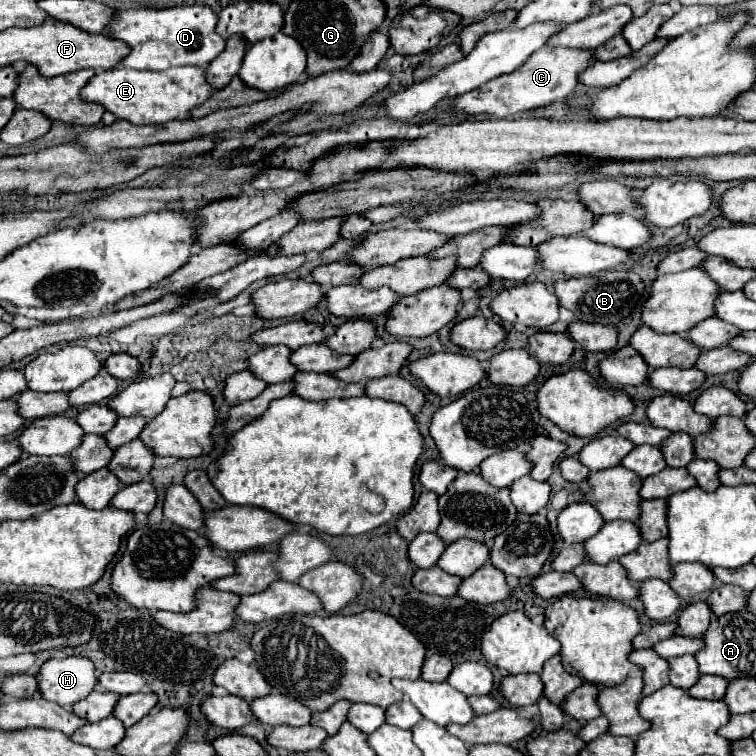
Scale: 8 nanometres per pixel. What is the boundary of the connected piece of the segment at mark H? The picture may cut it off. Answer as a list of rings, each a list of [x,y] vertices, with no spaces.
[[[81,656],[49,658],[39,670],[37,684],[41,698],[67,708],[93,692],[97,674],[93,662]]]

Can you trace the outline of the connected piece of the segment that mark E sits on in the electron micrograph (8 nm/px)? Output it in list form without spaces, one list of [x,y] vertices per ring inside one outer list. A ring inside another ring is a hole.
[[[117,66],[93,76],[85,90],[81,90],[81,98],[89,102],[101,102],[105,110],[109,110],[117,120],[127,120],[135,126],[161,126],[169,120],[189,120],[191,110],[213,96],[215,88],[209,86],[205,74],[207,70],[201,66],[179,66],[163,72],[145,72]]]

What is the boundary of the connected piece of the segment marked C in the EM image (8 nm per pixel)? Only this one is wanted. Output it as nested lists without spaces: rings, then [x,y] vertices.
[[[543,46],[515,72],[503,74],[481,88],[457,96],[455,110],[467,114],[495,114],[497,118],[519,118],[539,106],[565,100],[569,94],[573,94],[579,84],[581,72],[593,66],[593,62],[595,50],[569,50],[561,46],[557,50],[549,50],[547,46]]]

